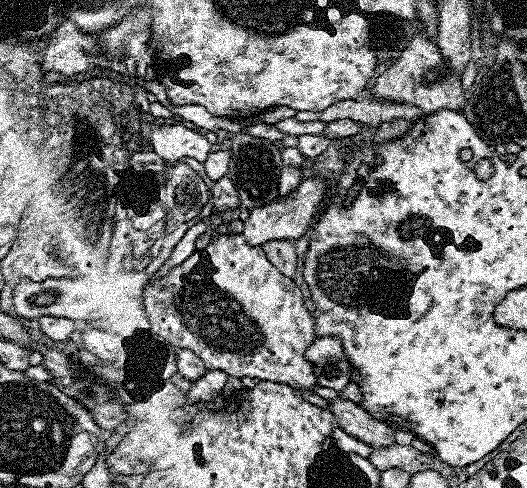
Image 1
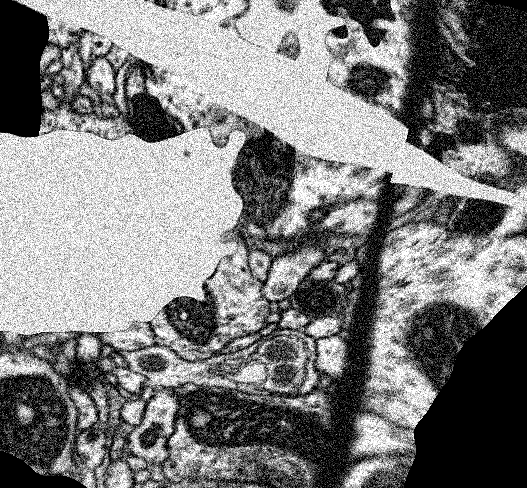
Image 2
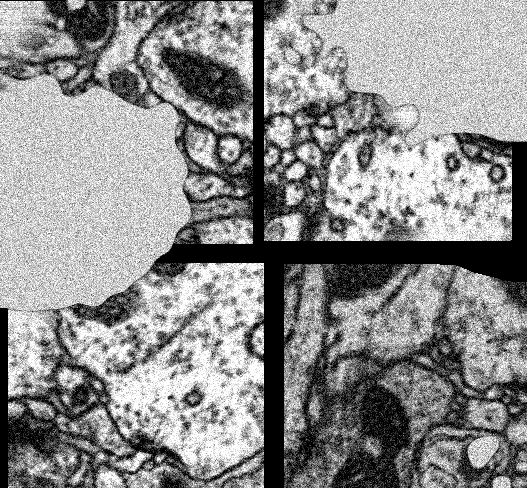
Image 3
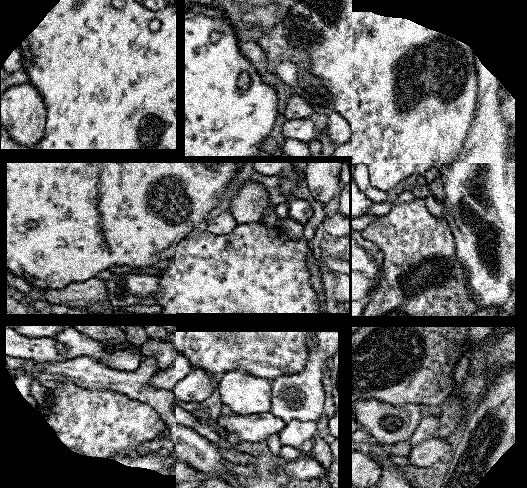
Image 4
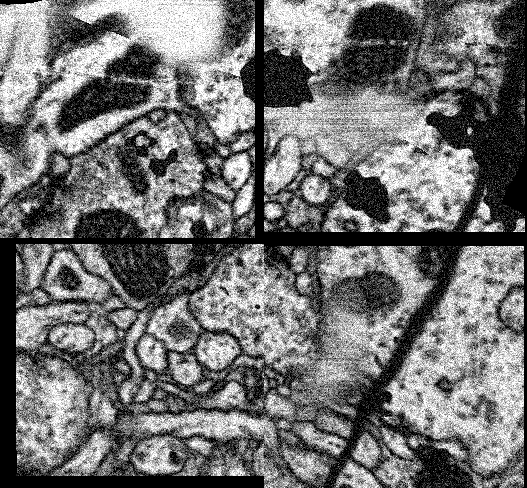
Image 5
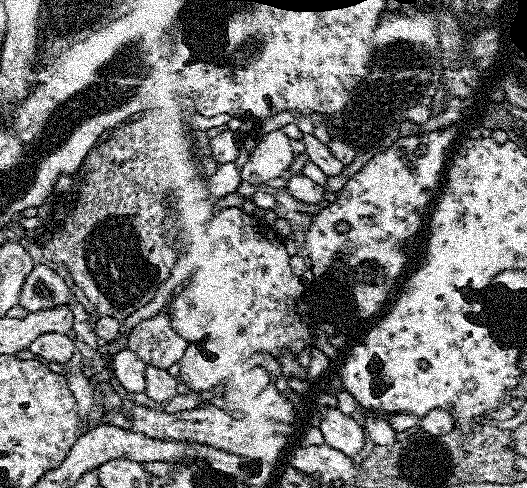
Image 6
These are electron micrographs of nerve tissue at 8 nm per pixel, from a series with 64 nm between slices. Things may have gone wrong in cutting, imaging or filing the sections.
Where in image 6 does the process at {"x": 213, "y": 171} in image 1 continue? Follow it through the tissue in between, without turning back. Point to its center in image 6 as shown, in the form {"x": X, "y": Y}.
{"x": 274, "y": 155}

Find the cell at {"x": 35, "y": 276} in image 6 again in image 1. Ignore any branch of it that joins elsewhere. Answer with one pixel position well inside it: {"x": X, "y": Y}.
{"x": 80, "y": 301}

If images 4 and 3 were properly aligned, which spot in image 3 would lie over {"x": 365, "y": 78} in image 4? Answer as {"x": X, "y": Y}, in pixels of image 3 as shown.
{"x": 291, "y": 35}

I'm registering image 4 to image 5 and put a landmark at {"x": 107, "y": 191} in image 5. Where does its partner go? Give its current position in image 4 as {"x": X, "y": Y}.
{"x": 421, "y": 309}

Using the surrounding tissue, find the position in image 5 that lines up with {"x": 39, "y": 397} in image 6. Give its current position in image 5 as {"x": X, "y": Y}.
{"x": 59, "y": 388}

